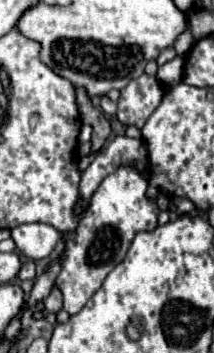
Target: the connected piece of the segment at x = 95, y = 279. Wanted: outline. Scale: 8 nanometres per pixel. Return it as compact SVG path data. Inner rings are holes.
M118 167L114 173L106 175L98 189L94 191L88 211L80 221L72 239L66 241L60 273L54 285L62 291L64 309L76 315L88 299L102 287L108 273L126 257L126 251L138 231L152 231L158 221L158 205L146 197L148 181L134 167Z

